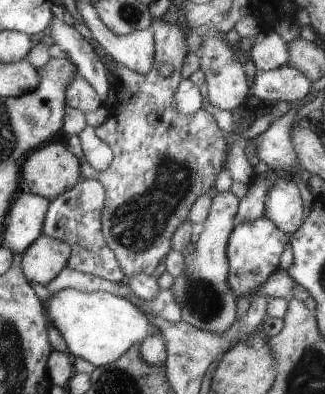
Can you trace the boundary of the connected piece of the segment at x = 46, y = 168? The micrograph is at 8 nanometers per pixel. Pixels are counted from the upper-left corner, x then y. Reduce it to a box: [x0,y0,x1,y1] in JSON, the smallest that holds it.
[20,141,81,200]

